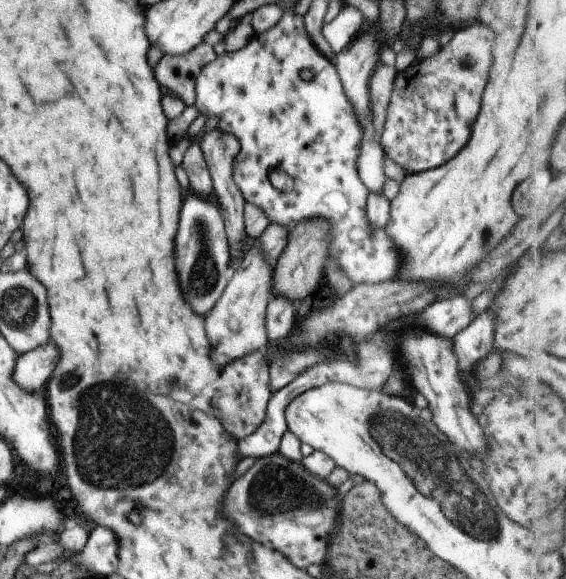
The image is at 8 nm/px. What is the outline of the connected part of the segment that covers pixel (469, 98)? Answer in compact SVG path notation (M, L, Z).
M480 19L472 21L457 28L450 42L432 57L417 59L396 75L379 142L386 155L408 174L444 165L468 143L492 67L495 37L486 23Z

